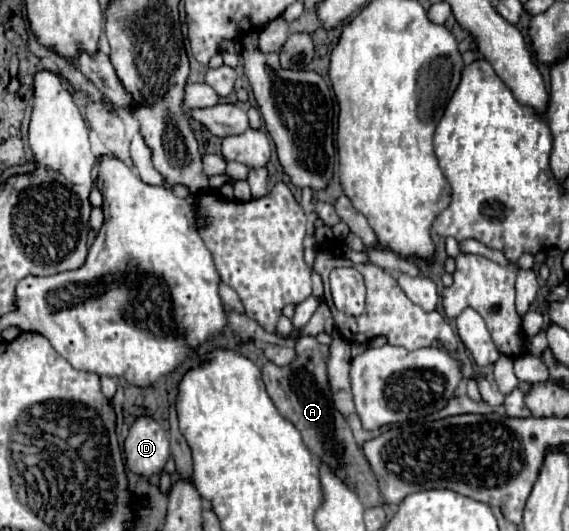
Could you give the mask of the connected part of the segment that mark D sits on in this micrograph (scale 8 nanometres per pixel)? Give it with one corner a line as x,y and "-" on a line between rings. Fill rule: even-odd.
141,416
129,428
129,436
123,444
127,468
139,476
153,476
163,470
169,460
167,432
149,416

